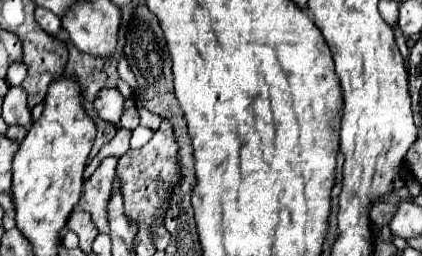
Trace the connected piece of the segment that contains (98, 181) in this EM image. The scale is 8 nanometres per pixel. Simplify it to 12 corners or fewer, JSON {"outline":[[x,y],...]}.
{"outline":[[116,156],[104,158],[84,182],[78,206],[100,234],[110,234],[108,200]]}

